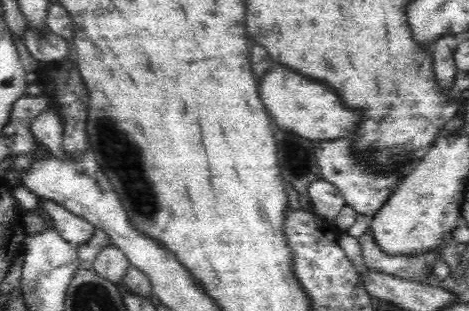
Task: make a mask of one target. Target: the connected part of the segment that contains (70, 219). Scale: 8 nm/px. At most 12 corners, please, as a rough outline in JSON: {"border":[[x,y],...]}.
{"border":[[39,198],[49,221],[75,248],[90,242],[94,224],[52,200]]}

